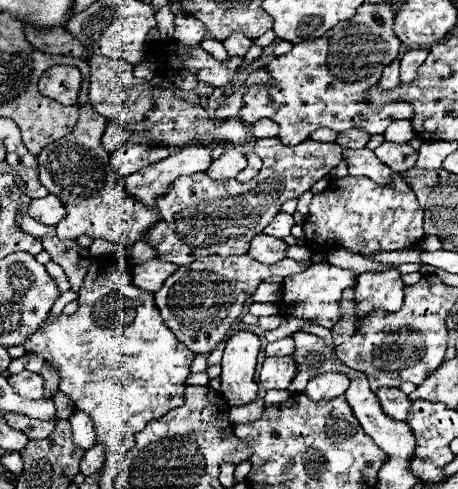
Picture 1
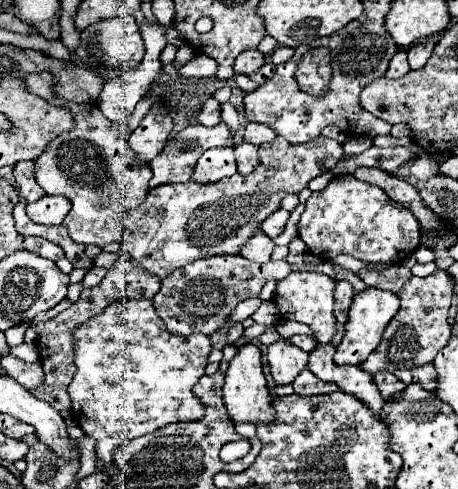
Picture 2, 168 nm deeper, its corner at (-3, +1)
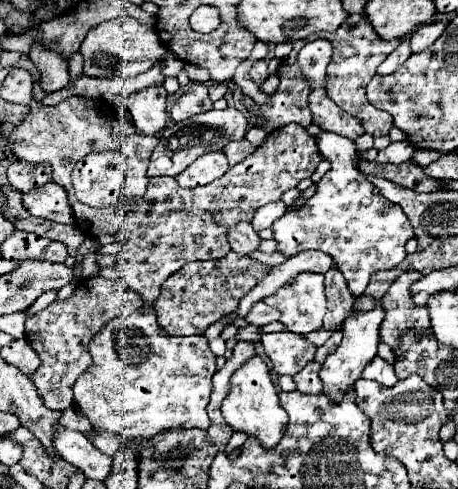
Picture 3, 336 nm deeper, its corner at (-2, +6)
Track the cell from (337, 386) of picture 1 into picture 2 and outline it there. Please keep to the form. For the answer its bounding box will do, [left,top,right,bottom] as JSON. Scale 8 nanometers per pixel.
[292,369,338,395]

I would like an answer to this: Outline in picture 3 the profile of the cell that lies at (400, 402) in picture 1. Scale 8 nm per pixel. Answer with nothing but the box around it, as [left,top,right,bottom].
[363,356,397,386]

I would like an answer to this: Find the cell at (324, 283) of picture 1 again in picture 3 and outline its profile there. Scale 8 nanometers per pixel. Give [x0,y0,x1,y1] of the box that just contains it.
[263,272,327,334]

